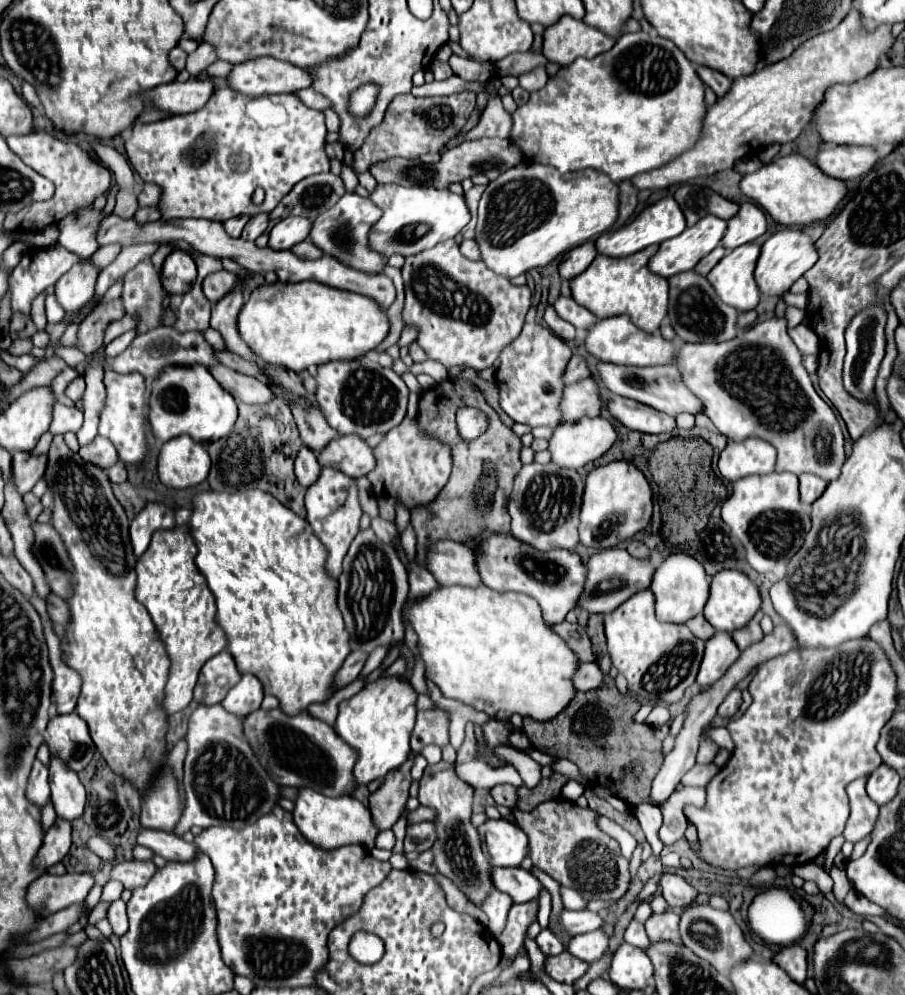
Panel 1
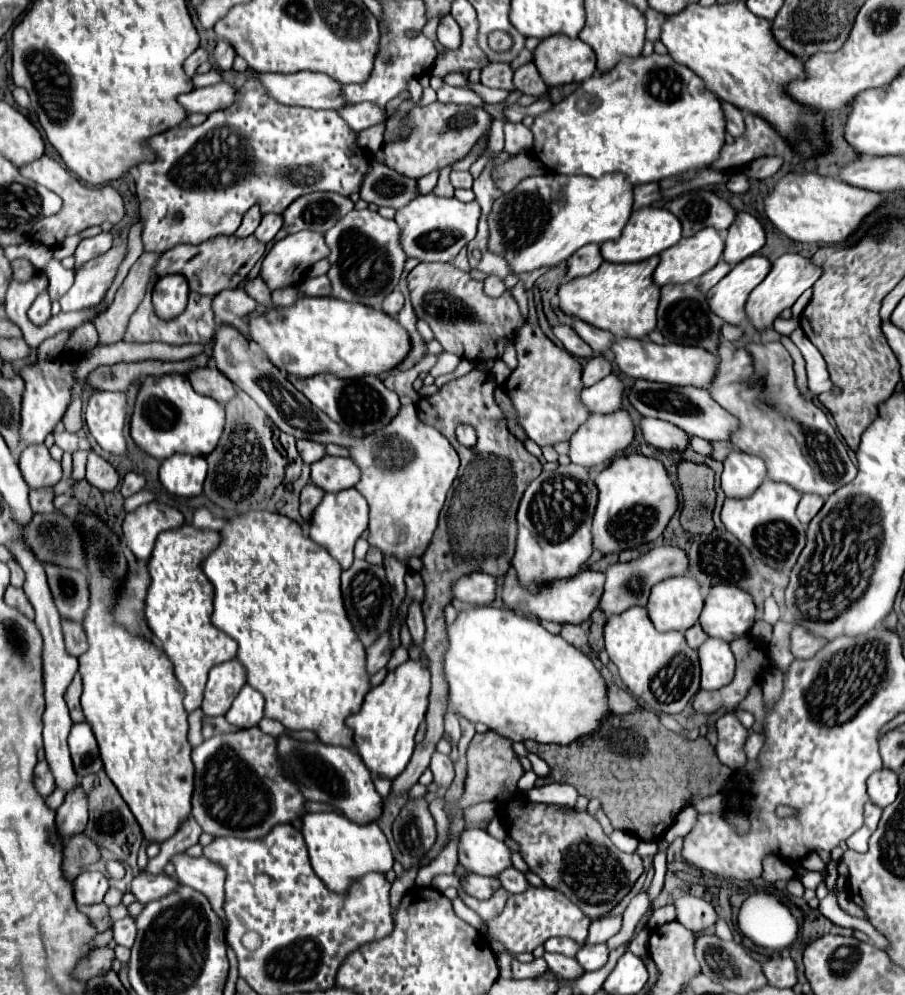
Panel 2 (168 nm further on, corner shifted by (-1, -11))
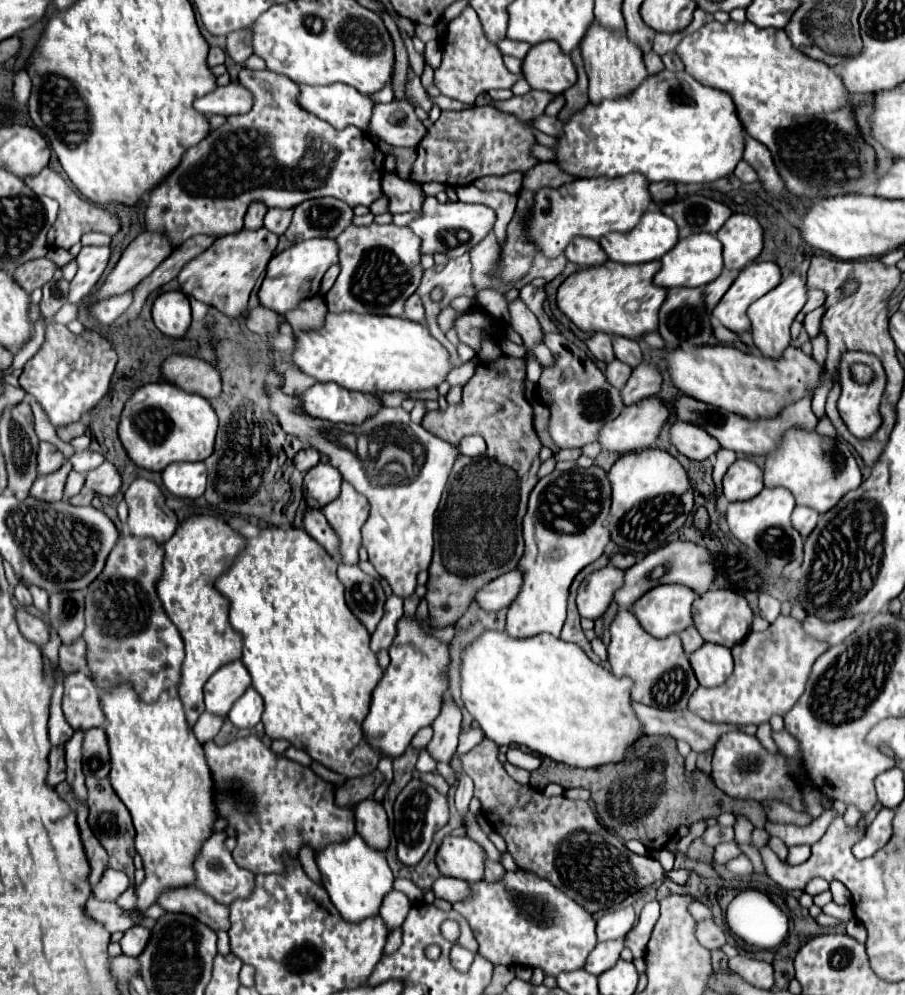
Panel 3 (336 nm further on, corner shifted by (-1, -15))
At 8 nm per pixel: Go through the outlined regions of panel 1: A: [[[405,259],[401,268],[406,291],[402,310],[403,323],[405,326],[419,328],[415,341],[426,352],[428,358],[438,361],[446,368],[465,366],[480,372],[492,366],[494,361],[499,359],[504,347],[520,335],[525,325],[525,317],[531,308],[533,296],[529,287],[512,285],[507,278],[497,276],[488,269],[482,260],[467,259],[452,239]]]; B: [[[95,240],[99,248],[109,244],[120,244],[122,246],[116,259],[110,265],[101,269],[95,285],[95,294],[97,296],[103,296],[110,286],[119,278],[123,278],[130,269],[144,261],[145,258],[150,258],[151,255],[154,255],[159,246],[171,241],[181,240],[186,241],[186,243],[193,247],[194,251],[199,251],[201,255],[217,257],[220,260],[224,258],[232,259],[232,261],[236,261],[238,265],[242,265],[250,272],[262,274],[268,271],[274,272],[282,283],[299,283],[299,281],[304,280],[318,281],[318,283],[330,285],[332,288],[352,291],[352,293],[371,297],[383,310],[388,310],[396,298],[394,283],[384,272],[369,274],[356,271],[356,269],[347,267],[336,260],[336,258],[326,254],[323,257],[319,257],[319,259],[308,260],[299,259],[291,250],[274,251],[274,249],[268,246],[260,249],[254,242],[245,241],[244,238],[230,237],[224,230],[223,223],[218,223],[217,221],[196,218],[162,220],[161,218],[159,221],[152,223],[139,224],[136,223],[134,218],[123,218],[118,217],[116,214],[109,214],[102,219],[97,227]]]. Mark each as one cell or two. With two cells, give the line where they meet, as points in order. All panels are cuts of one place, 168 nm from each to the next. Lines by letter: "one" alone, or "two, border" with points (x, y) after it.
A: one
B: two, border (162, 244), (160, 242), (138, 243), (122, 246)

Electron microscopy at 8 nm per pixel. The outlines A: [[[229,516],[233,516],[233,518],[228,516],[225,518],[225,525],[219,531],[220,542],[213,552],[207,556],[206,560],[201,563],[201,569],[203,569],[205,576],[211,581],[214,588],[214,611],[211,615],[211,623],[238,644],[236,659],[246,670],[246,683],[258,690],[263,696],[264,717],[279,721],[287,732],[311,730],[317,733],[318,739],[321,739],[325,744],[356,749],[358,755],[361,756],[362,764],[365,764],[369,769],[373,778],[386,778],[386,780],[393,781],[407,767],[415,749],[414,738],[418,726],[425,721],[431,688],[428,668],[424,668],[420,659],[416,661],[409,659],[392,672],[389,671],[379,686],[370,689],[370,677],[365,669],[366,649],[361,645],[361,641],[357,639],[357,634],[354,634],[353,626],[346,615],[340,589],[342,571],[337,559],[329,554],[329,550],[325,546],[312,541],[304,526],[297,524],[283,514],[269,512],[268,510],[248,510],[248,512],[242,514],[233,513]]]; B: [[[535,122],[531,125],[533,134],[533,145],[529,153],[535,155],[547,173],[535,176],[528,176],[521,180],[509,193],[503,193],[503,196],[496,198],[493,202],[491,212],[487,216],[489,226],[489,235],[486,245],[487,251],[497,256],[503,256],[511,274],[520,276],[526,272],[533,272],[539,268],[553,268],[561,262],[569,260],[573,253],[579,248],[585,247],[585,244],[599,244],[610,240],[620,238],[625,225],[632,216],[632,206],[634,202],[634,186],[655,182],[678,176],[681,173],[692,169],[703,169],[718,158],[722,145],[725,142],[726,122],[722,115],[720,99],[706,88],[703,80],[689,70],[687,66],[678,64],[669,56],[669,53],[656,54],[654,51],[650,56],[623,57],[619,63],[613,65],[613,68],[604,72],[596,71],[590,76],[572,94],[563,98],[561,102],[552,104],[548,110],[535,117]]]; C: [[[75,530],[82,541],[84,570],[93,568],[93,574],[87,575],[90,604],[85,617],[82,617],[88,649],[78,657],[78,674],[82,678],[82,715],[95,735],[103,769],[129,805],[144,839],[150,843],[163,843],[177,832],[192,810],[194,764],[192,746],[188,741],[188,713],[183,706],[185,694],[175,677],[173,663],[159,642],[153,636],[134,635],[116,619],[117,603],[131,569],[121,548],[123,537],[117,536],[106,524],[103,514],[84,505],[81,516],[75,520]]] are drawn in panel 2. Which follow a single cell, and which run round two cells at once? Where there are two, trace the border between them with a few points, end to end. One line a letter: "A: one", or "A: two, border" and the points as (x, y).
A: two, border (370, 689), (362, 699), (359, 709), (349, 715), (344, 722), (352, 732), (354, 748)
B: two, border (547, 172), (579, 174), (596, 178), (602, 174), (617, 173), (633, 187)
C: one

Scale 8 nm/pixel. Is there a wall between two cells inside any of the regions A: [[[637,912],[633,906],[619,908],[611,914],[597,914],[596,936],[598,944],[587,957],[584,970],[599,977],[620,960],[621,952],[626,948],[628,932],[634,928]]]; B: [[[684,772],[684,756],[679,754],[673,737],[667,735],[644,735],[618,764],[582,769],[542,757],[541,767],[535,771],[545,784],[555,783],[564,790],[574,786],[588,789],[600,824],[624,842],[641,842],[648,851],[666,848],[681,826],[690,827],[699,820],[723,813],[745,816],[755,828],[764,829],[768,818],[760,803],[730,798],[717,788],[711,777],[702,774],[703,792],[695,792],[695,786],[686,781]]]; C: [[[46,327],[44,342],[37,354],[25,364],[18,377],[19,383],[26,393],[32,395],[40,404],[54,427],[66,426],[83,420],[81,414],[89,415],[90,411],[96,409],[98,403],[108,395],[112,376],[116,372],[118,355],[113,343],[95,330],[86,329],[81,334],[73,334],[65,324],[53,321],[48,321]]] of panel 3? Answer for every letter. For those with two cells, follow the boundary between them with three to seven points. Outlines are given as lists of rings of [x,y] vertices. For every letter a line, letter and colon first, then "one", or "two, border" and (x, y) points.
A: two, border (626, 936), (623, 935), (598, 942)
B: one
C: one

